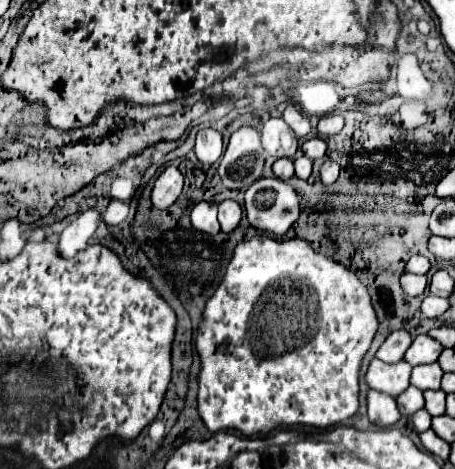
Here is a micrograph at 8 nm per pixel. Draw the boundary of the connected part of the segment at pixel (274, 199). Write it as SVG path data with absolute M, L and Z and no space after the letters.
M276 177L252 183L244 195L244 207L248 223L254 229L276 237L284 237L300 215L296 191Z

